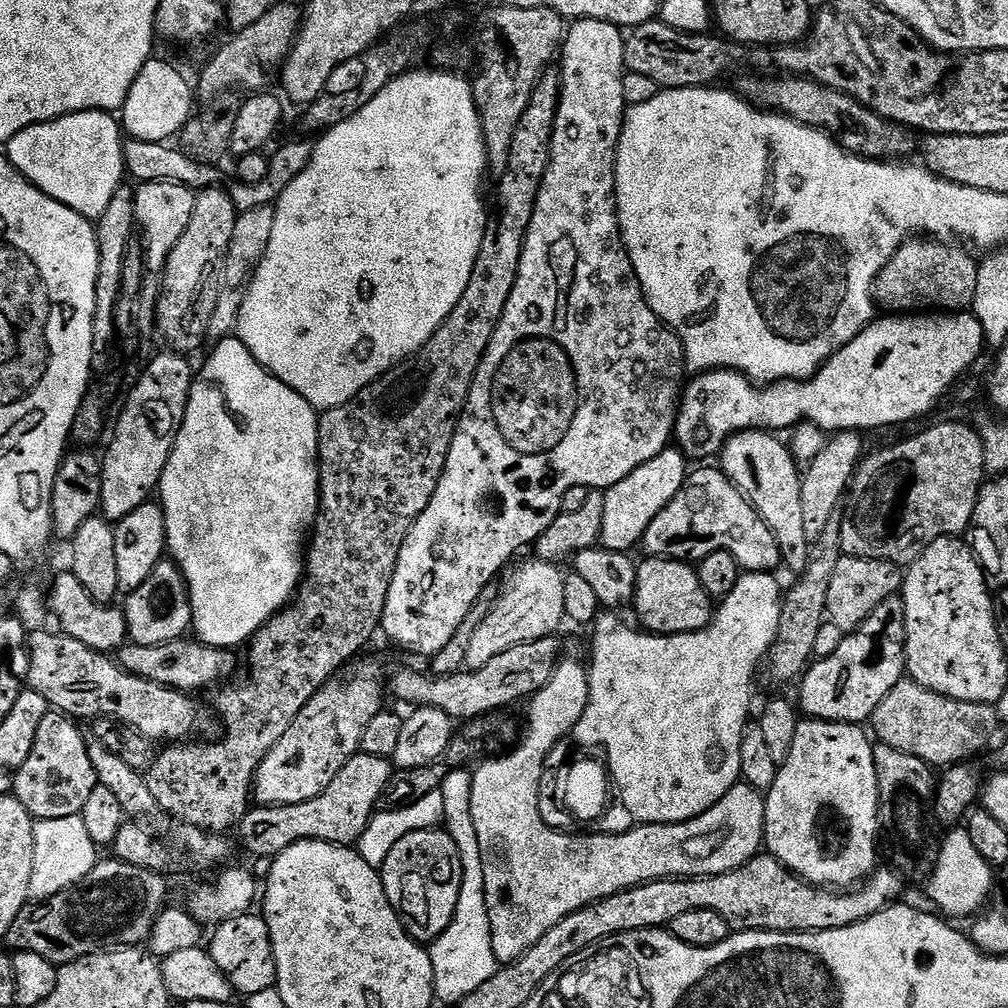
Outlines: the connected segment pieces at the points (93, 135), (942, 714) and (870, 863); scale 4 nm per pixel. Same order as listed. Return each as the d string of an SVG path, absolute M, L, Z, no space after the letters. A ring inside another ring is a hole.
M70 112L57 120L51 120L45 124L35 124L22 130L6 145L6 155L8 161L35 188L42 190L42 194L62 202L62 206L70 206L70 210L74 210L85 216L87 220L95 222L102 214L106 214L106 206L110 206L110 200L125 183L126 171L123 156L125 141L121 125L117 121L115 124L109 113Z
M905 678L894 686L894 690L890 690L890 694L886 694L886 698L882 698L882 702L878 702L878 710L874 710L870 721L870 732L879 743L894 746L894 750L902 750L906 754L914 754L914 758L922 758L922 762L944 770L949 766L963 765L971 756L978 755L991 742L996 727L1001 727L1001 724L997 709L991 704L946 698L911 678Z
M801 719L798 731L794 733L794 746L790 746L790 754L786 754L784 763L776 769L774 786L766 790L764 796L764 842L767 855L773 856L783 868L790 869L795 876L808 881L809 884L823 886L829 890L848 890L872 875L876 864L876 835L881 835L880 795L878 794L878 774L874 770L873 741L863 727L854 724L839 724L825 720Z

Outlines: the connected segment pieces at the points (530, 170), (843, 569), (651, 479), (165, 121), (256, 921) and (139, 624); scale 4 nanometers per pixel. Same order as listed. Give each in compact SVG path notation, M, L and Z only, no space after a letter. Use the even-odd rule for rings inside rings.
M549 70L538 78L530 94L530 106L526 106L526 114L522 114L522 122L518 122L518 130L514 130L508 161L498 176L500 185L496 188L496 209L491 209L488 225L484 228L482 246L474 262L474 274L470 274L466 291L462 293L462 298L458 298L458 306L450 310L446 322L442 322L440 329L414 355L396 365L385 376L370 382L350 402L329 408L319 417L320 510L306 548L306 575L288 607L281 608L269 618L247 645L248 681L244 685L228 682L219 689L216 712L224 723L224 737L217 744L192 742L185 746L180 742L173 743L165 747L168 749L165 752L163 749L152 767L147 769L150 794L154 794L154 802L158 802L161 813L168 815L169 812L196 830L207 830L213 834L231 833L231 828L233 831L239 826L250 810L254 800L252 784L266 754L278 746L282 734L290 730L290 722L298 718L302 706L314 698L316 691L345 665L355 661L363 653L360 651L371 642L372 635L381 631L380 619L386 610L386 594L390 594L398 554L414 522L424 513L426 506L430 506L430 498L434 498L434 490L438 490L438 482L444 477L446 458L478 374L478 366L490 346L490 338L494 338L494 330L506 310L506 302L518 278L530 218L534 218L538 190L550 162L550 142L559 105L560 74L559 71Z
M841 556L838 566L834 566L834 578L830 578L830 590L826 594L828 610L827 619L840 634L853 632L886 598L897 595L904 582L901 565L882 562L878 558L858 558L857 556Z
M669 446L665 448L662 454L650 458L634 474L626 474L622 482L604 492L604 501L606 502L606 511L602 513L602 530L600 531L599 547L615 552L633 551L632 547L639 545L643 541L646 530L654 518L682 490L684 480L688 477L690 464L679 447Z
M149 58L145 62L134 86L130 86L130 94L122 109L122 128L131 139L162 144L179 137L193 115L194 88L188 85L187 78L174 65L156 59Z
M249 914L224 920L211 929L212 941L207 941L206 951L230 982L233 993L247 998L276 986L276 959L268 924L263 915Z
M171 558L160 560L158 566L154 566L154 570L150 570L150 578L146 578L146 582L142 582L142 586L138 586L138 590L127 593L125 600L128 601L122 604L122 611L128 626L128 640L131 643L142 646L162 646L166 642L182 640L189 635L192 627L192 607L188 597L188 584L184 581L182 570L175 560Z

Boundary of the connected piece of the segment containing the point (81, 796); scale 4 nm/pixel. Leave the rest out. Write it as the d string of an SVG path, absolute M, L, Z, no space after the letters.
M50 710L38 726L30 758L15 769L11 795L26 806L33 821L79 816L90 799L90 793L96 788L98 781L94 774L94 762L90 762L88 742L79 727L81 725L73 717Z

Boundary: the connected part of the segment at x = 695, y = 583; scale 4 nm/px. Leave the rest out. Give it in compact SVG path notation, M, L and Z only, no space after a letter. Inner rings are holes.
M657 556L637 563L635 608L639 627L657 636L700 632L712 623L714 615L714 601L702 590L695 567L682 560L663 560Z

